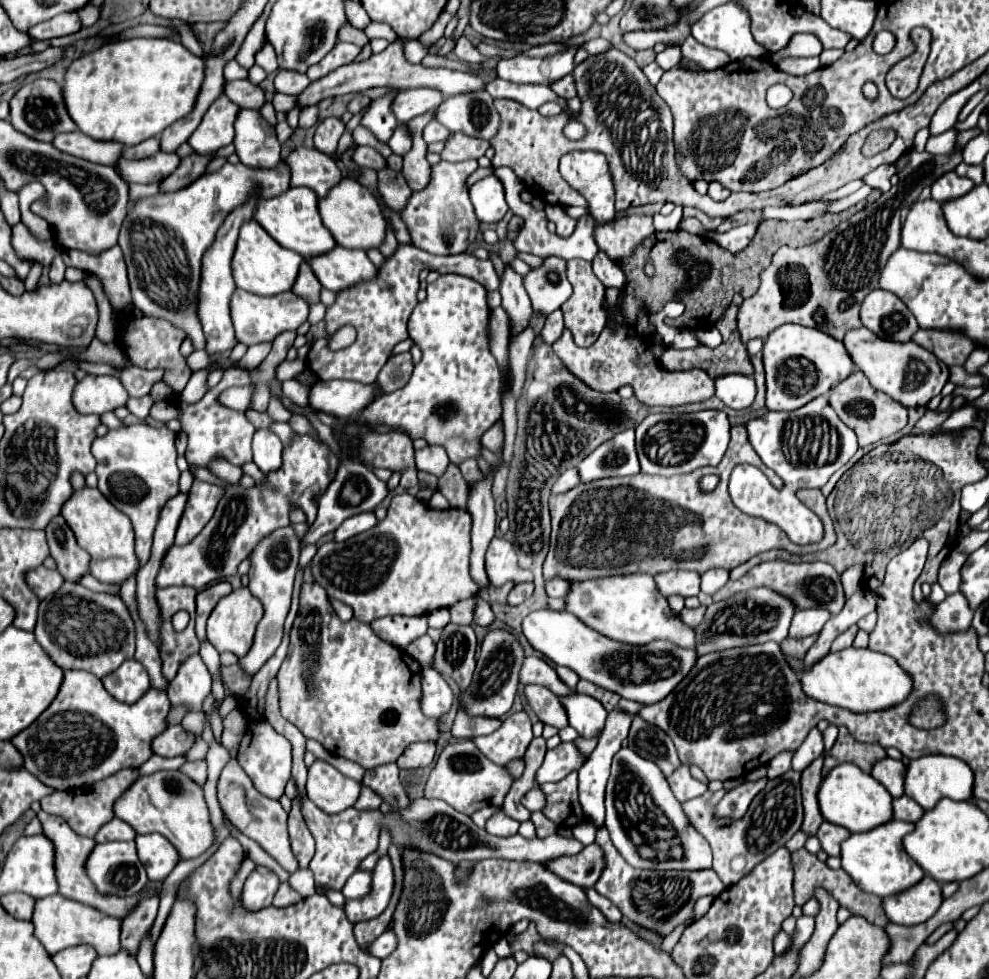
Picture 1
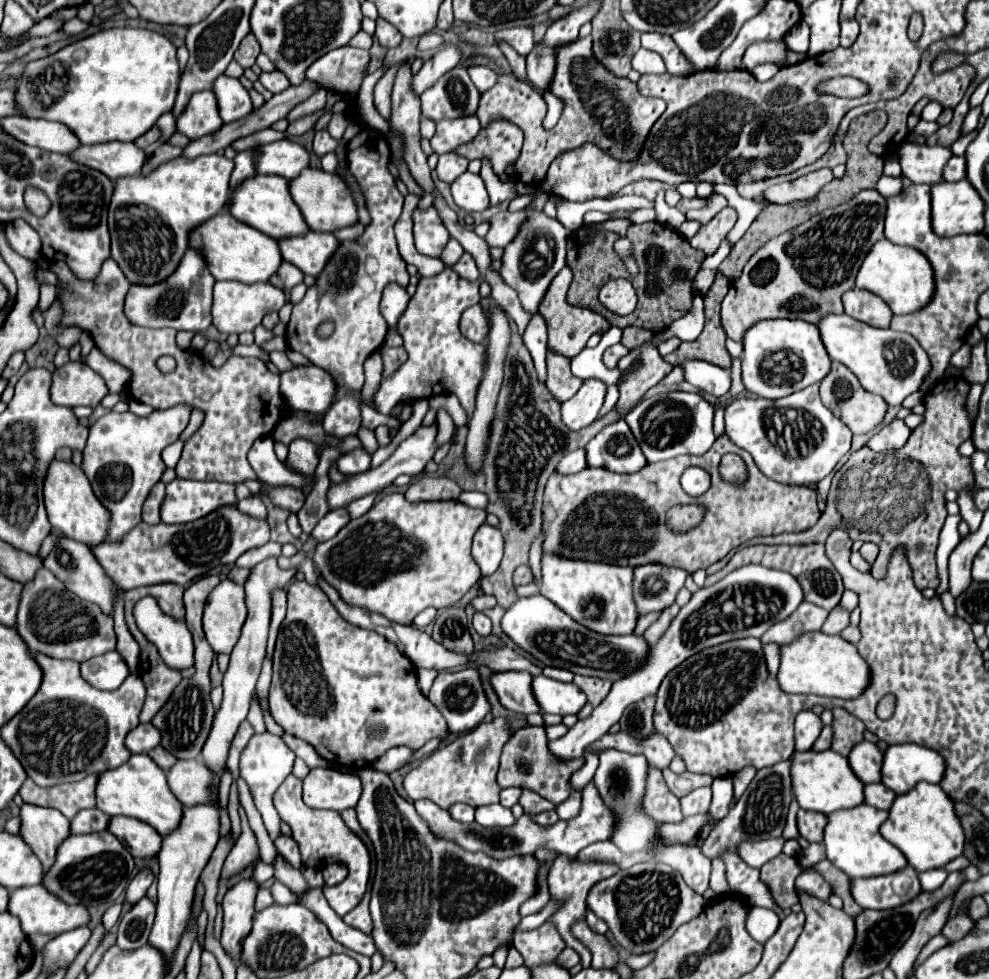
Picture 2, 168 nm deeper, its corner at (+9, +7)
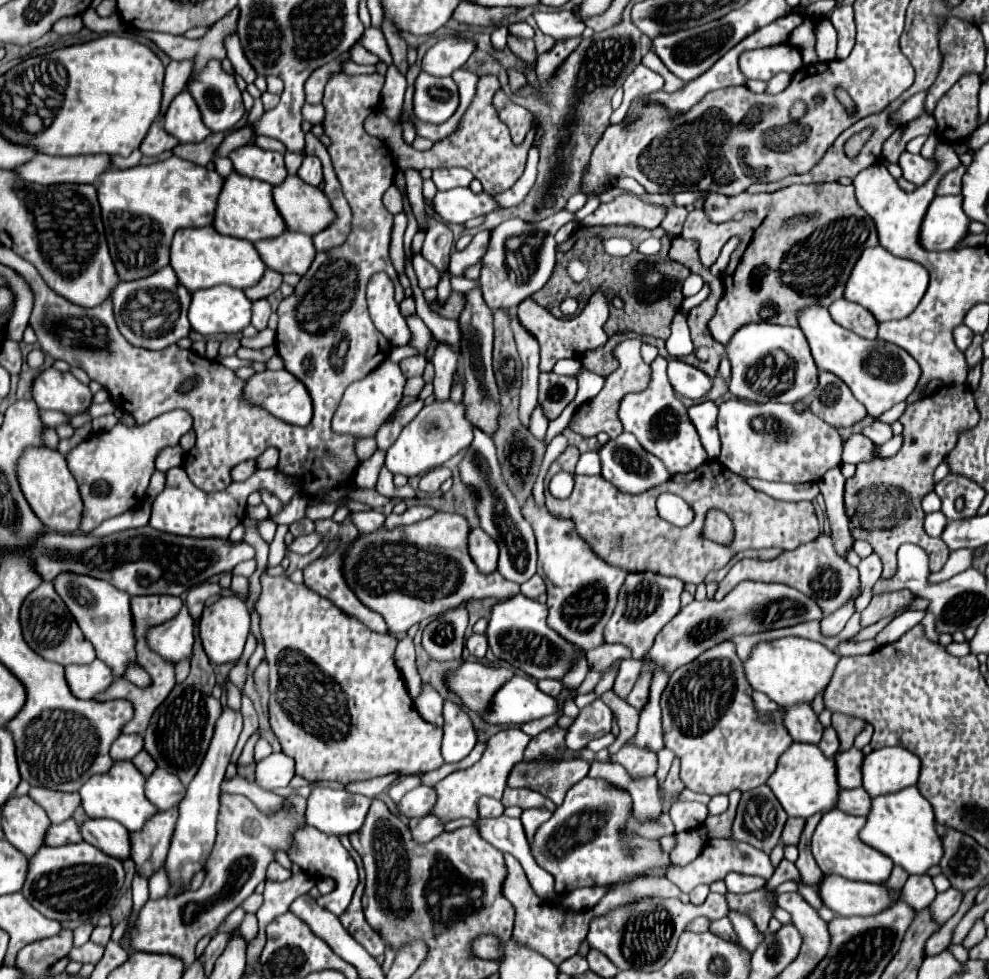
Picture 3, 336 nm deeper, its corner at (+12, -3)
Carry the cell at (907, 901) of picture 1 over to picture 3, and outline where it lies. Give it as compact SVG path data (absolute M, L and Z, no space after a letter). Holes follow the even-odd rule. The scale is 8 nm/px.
M823 874L823 878L817 884L819 898L823 906L831 908L837 916L873 916L883 912L885 908L893 906L899 900L899 894L889 892L881 884L867 884L867 882L853 882L837 874Z

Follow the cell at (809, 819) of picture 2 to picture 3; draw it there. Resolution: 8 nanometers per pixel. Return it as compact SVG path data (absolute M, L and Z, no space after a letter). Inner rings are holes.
M789 818L787 824L785 824L785 828L783 828L781 842L783 844L797 844L803 826L805 826L805 820L803 818Z

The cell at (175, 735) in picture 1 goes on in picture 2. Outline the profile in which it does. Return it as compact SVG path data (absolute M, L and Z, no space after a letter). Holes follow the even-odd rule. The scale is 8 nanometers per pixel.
M138 724L130 736L126 736L126 748L130 748L132 754L148 754L160 744L162 736L160 730L154 728L152 724Z

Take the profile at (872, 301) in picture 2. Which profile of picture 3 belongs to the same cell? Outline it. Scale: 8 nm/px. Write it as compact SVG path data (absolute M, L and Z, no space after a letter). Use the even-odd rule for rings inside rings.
M841 298L829 306L829 314L839 326L843 326L843 328L847 328L863 338L869 338L869 340L877 338L879 324L873 318L873 314L869 310L865 310L863 306Z

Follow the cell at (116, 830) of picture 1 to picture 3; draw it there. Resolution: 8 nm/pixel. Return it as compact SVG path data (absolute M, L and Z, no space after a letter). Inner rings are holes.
M71 818L61 824L51 824L45 834L45 846L63 846L79 840L83 840L79 834L79 824Z

